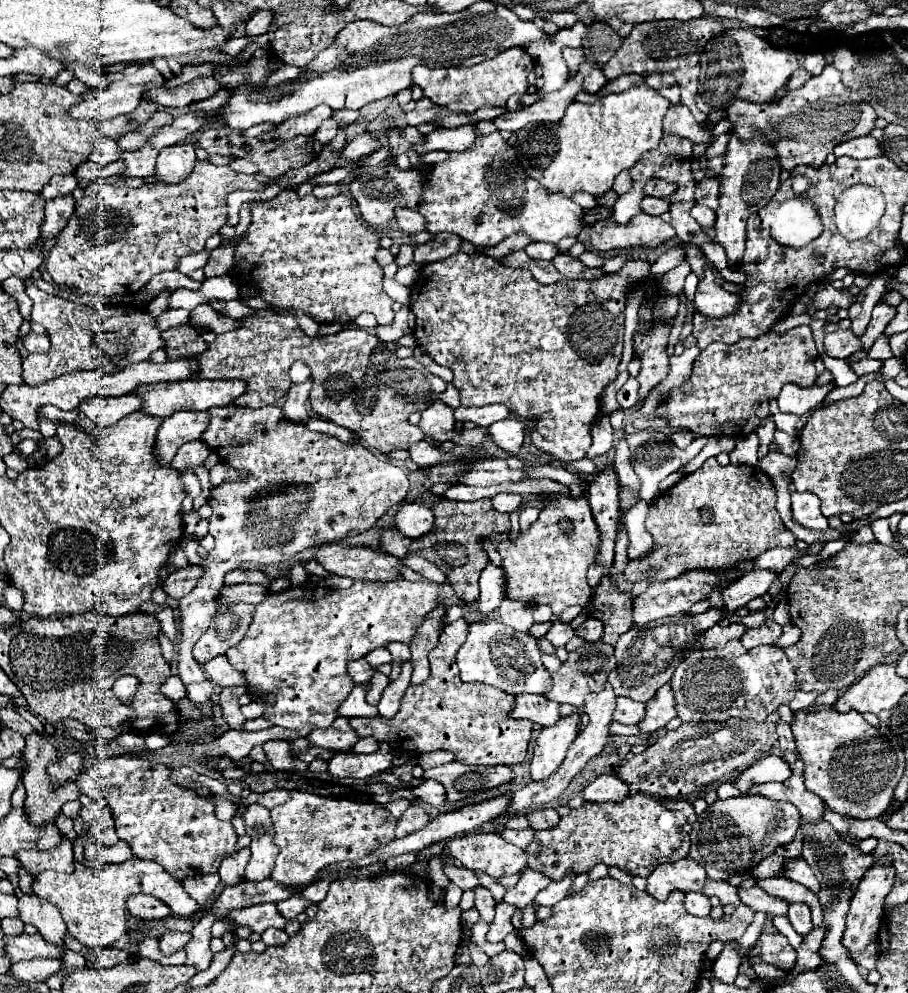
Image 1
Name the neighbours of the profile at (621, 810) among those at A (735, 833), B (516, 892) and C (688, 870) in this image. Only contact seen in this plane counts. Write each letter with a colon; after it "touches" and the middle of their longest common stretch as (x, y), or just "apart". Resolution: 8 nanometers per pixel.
A: touches (689, 836)
B: touches (540, 872)
C: touches (666, 862)

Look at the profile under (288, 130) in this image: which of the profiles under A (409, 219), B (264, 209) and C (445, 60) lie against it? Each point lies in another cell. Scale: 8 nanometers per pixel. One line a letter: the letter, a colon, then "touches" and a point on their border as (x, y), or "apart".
A: apart
B: apart
C: touches (306, 112)

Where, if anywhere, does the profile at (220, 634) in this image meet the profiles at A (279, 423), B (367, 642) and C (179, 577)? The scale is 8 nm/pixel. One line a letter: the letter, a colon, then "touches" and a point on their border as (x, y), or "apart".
A: touches (194, 645)
B: touches (244, 633)
C: apart

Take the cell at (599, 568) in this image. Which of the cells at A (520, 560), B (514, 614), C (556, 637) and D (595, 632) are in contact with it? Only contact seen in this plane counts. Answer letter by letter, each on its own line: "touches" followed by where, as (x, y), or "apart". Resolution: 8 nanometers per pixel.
A: touches (598, 542)
B: apart
C: apart
D: apart

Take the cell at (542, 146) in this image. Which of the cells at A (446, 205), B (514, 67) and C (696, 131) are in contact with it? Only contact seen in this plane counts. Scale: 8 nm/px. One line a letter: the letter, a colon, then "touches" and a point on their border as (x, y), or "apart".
A: touches (531, 176)
B: apart
C: touches (663, 119)

